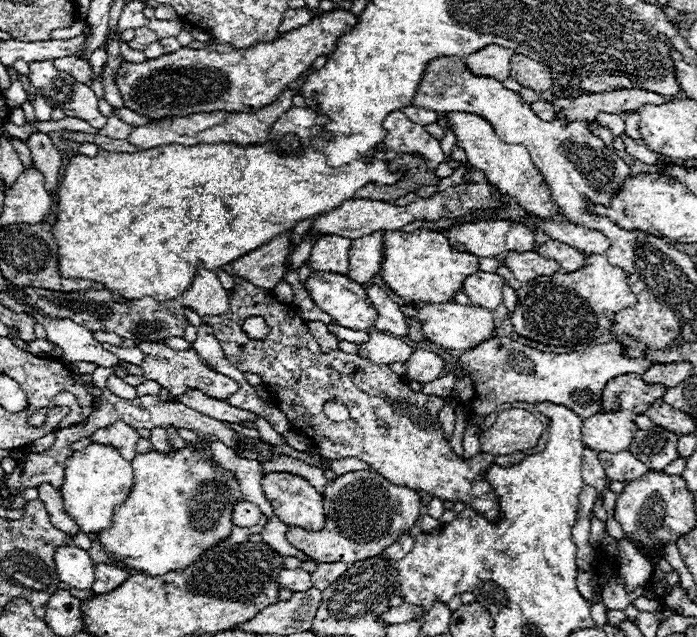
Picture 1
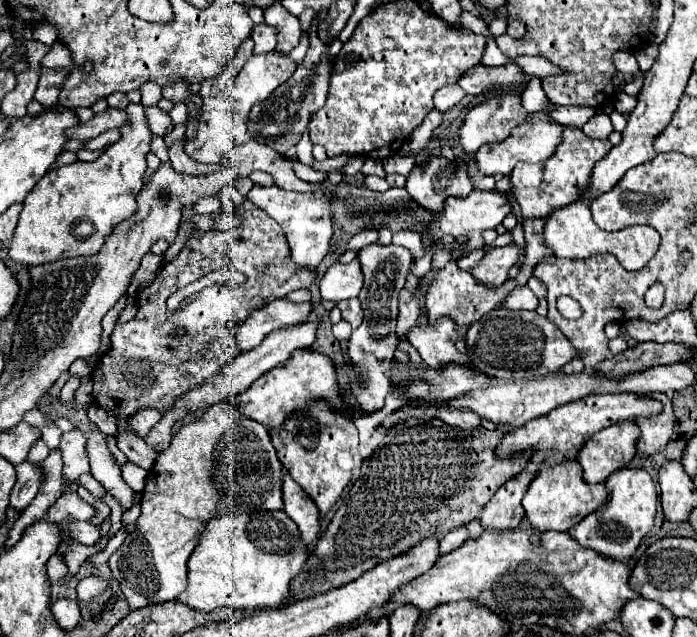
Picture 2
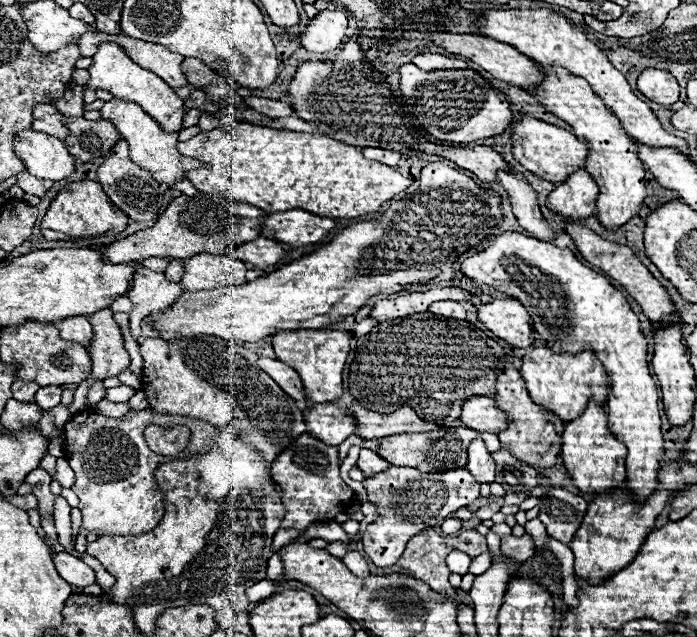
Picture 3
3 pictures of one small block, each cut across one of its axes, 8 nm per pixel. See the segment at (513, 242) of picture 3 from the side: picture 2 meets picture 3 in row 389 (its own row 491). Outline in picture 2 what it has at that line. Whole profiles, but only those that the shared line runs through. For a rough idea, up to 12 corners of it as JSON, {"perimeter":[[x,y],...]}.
{"perimeter":[[642,468],[610,474],[610,500],[568,534],[620,562],[656,516],[658,492]]}

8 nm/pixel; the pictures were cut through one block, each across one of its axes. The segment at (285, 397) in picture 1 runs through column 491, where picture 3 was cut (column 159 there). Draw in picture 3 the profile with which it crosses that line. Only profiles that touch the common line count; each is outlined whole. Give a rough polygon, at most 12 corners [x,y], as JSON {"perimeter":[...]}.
{"perimeter":[[84,410],[66,430],[82,528],[150,532],[174,460],[152,452],[154,412]]}

